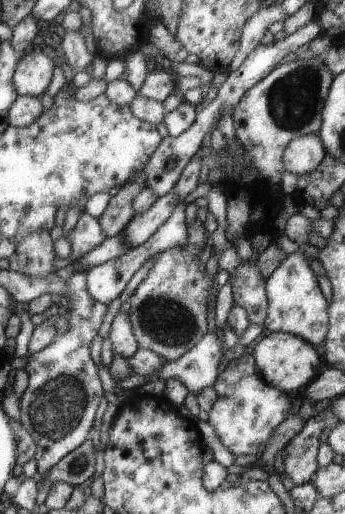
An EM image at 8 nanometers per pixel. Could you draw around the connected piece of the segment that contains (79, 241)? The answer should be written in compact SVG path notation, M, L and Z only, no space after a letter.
M80 213L79 220L74 226L74 230L68 234L68 241L71 244L71 255L66 259L56 256L54 266L56 272L62 266L66 267L90 252L95 246L100 246L108 236L102 232L102 226L96 217L88 213Z

